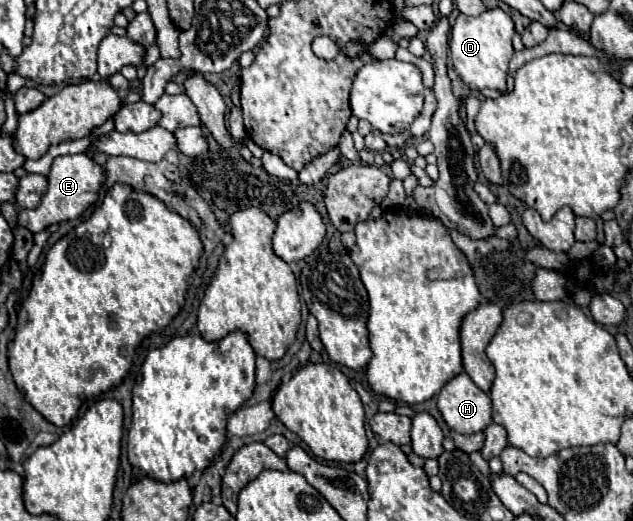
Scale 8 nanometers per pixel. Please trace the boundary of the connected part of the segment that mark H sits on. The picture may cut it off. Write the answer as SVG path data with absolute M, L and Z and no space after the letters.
M458 373L456 377L452 377L442 391L438 393L438 409L442 413L442 419L446 421L446 425L458 433L476 433L476 431L484 431L490 423L492 423L492 401L490 397L478 389L474 385L474 381L468 377L468 373Z

